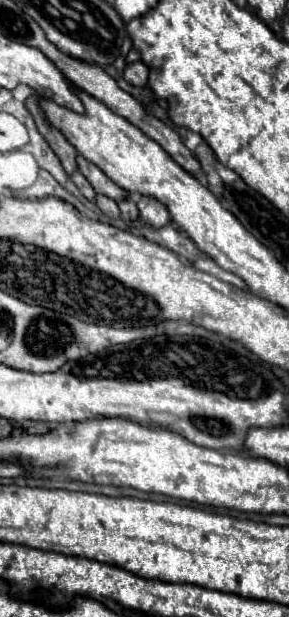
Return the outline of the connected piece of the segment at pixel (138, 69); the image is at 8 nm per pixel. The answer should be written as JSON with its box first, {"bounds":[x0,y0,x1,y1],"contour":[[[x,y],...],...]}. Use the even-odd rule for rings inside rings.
{"bounds":[125,61,149,87],"contour":[[[135,61],[131,65],[125,67],[125,81],[131,83],[133,87],[147,87],[147,79],[149,79],[149,69],[145,67],[145,63]]]}

